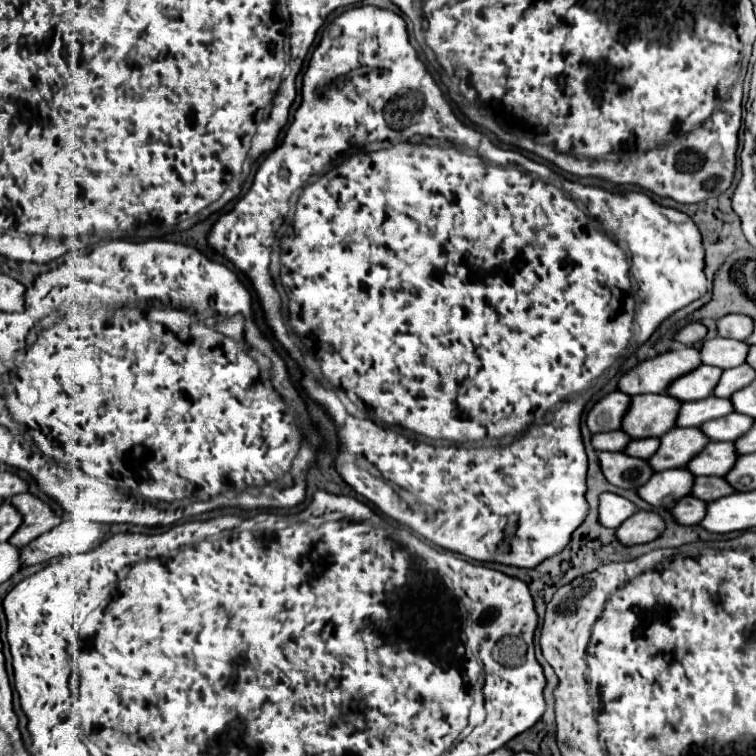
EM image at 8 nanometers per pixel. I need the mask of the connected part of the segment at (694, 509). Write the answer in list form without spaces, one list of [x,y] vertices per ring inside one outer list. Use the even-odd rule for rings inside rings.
[[[685,496],[683,500],[677,500],[677,504],[673,508],[669,508],[669,514],[673,516],[673,520],[681,526],[693,526],[699,524],[699,520],[703,520],[705,516],[705,502],[697,500],[693,496]]]

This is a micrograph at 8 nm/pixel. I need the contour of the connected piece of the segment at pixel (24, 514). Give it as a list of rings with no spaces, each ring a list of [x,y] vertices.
[[[23,492],[17,494],[13,498],[7,500],[9,504],[13,504],[17,510],[21,510],[21,528],[17,528],[17,532],[9,538],[9,542],[17,548],[23,548],[25,544],[29,544],[31,540],[35,540],[37,536],[49,532],[51,528],[55,528],[61,518],[45,504],[41,502],[37,496]]]

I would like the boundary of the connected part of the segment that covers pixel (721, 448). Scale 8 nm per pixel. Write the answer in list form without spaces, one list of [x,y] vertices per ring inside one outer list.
[[[709,442],[701,454],[697,454],[685,468],[693,476],[725,476],[737,460],[735,446],[731,442]]]

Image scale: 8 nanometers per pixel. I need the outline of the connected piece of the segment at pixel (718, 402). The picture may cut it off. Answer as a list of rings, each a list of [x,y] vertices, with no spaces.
[[[703,398],[697,402],[685,402],[681,404],[681,412],[677,416],[677,426],[685,428],[685,426],[701,426],[707,420],[713,418],[721,418],[733,412],[733,406],[727,398]]]

